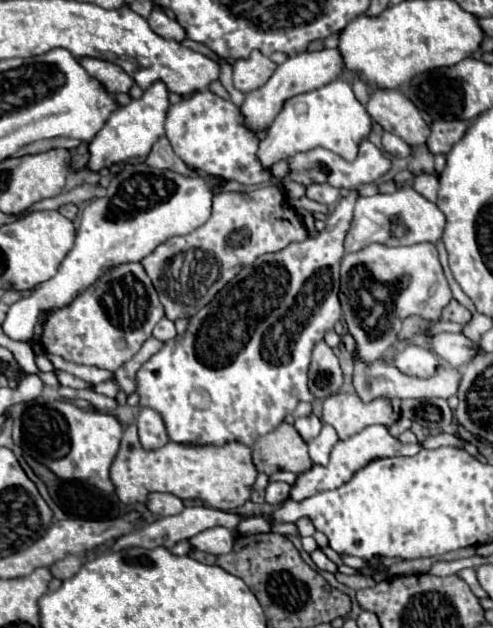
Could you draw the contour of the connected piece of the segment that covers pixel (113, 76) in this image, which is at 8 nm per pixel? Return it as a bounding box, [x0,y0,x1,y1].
[79,58,133,94]

